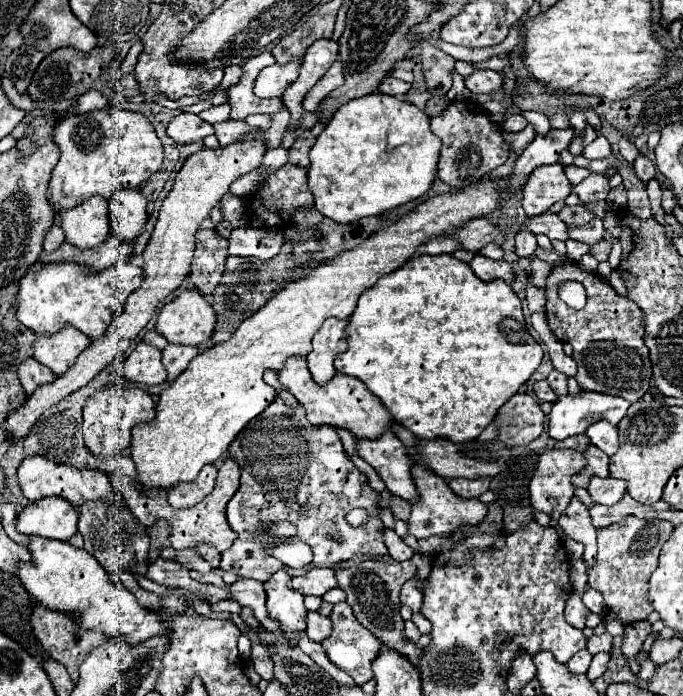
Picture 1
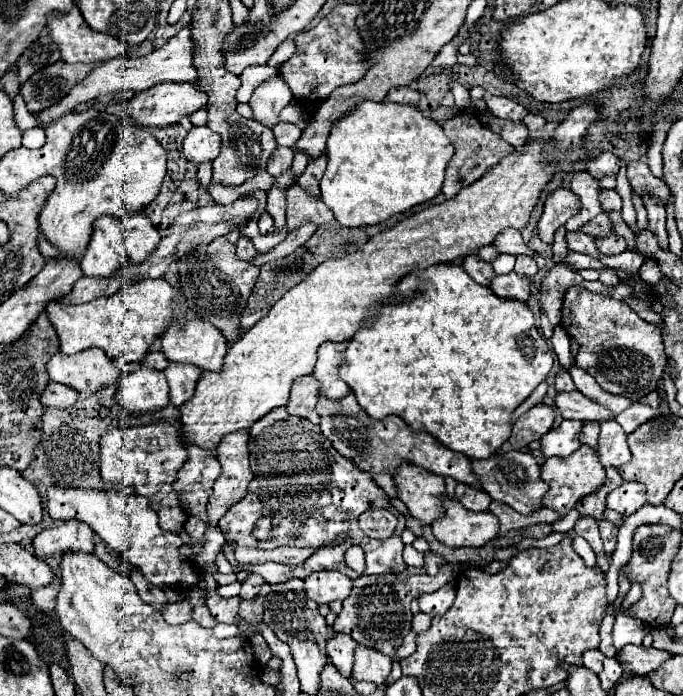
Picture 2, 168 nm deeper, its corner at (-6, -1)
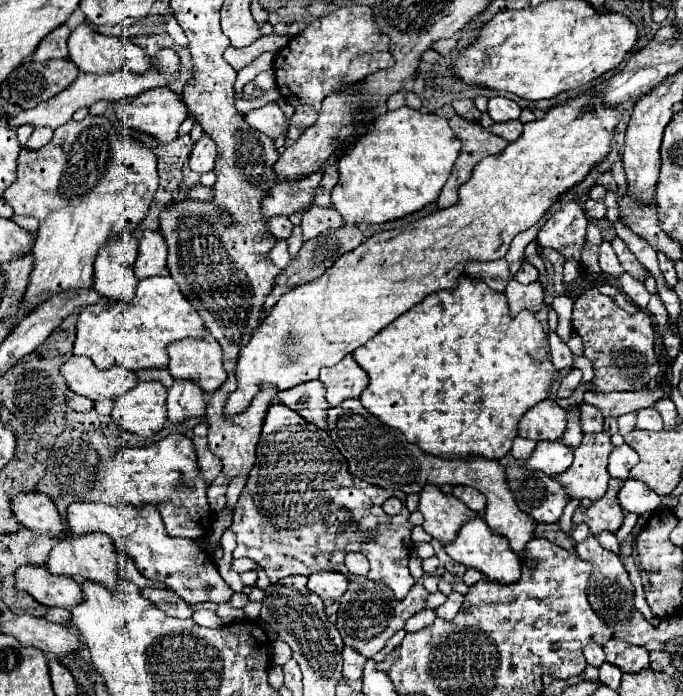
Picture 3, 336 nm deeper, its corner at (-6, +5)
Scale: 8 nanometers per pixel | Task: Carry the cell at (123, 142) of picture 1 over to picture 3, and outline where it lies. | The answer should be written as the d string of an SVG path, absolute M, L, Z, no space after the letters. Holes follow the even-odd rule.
M88 115L78 123L68 121L54 131L54 139L42 149L22 149L18 157L18 179L14 185L10 185L10 189L6 189L4 199L12 205L16 215L30 215L40 221L38 239L32 249L34 269L24 293L24 305L28 313L36 311L36 307L40 307L54 295L90 289L96 253L100 253L100 249L112 237L134 233L134 229L146 217L156 189L158 171L154 153L136 139L120 139L104 117Z

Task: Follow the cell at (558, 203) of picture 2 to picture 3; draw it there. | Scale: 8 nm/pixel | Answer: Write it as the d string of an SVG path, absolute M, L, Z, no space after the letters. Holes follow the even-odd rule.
M566 203L562 211L552 215L538 233L540 247L550 247L558 251L566 261L574 259L582 263L582 247L586 241L588 219L578 203Z

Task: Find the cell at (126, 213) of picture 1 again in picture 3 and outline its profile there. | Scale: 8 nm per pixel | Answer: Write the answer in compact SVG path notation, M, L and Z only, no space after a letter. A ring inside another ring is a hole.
M144 231L144 237L138 245L138 259L134 265L136 277L154 277L160 275L160 271L166 267L166 241L160 231Z

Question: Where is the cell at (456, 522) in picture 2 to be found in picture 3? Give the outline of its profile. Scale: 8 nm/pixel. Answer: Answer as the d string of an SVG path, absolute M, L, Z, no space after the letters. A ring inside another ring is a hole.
M476 517L472 521L468 521L466 525L462 525L456 541L446 545L444 549L456 563L462 563L470 569L480 571L484 581L496 581L502 585L510 585L510 583L516 583L522 575L522 563L516 557L516 553L508 547L508 541L504 541L504 537L492 533L482 517Z

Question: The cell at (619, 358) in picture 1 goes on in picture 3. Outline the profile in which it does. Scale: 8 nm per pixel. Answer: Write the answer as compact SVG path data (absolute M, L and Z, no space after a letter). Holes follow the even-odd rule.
M598 289L582 293L574 301L572 329L582 337L584 357L594 363L594 385L602 393L610 391L638 391L658 375L658 359L654 351L654 327L650 315L638 311L634 315L620 309L614 299L602 295Z

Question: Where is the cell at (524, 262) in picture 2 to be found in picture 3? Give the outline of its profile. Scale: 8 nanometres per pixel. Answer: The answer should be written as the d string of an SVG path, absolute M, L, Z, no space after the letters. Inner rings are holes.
M524 263L524 265L522 265L522 269L514 275L514 279L516 279L516 281L520 281L520 283L524 283L524 285L528 285L528 283L538 281L538 271L536 271L536 267L532 267L532 265Z

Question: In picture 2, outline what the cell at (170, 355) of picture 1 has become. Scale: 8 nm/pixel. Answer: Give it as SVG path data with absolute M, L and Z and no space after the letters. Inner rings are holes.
M170 363L164 369L164 375L170 385L170 403L172 405L178 407L192 397L194 385L200 379L200 373L202 371L198 367L192 367L192 363Z

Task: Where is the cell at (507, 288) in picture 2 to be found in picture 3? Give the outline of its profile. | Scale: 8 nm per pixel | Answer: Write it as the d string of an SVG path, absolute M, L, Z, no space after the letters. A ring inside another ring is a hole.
M510 279L504 295L508 297L512 317L516 317L516 313L520 313L522 309L538 313L544 305L544 289L538 281L532 285L522 285L516 279Z

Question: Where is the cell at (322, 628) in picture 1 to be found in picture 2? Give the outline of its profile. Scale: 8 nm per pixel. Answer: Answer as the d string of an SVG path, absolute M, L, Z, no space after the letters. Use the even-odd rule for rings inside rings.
M338 631L326 643L328 657L332 659L332 663L336 665L336 669L344 677L352 675L352 655L354 655L354 649L356 649L356 641L352 637L344 635L344 633L338 633Z

